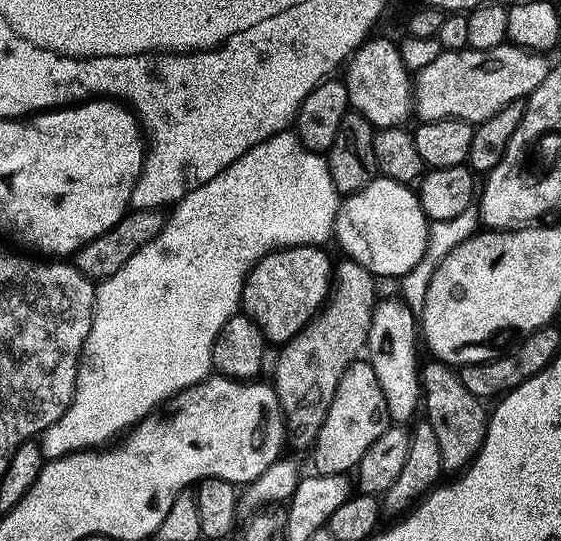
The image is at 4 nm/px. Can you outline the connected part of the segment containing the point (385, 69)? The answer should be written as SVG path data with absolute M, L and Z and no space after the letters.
M369 38L368 42L359 47L346 64L346 82L350 93L350 108L360 114L381 131L388 131L392 127L404 127L408 118L414 115L414 75L406 69L406 61L402 61L402 53L395 42L388 39Z

